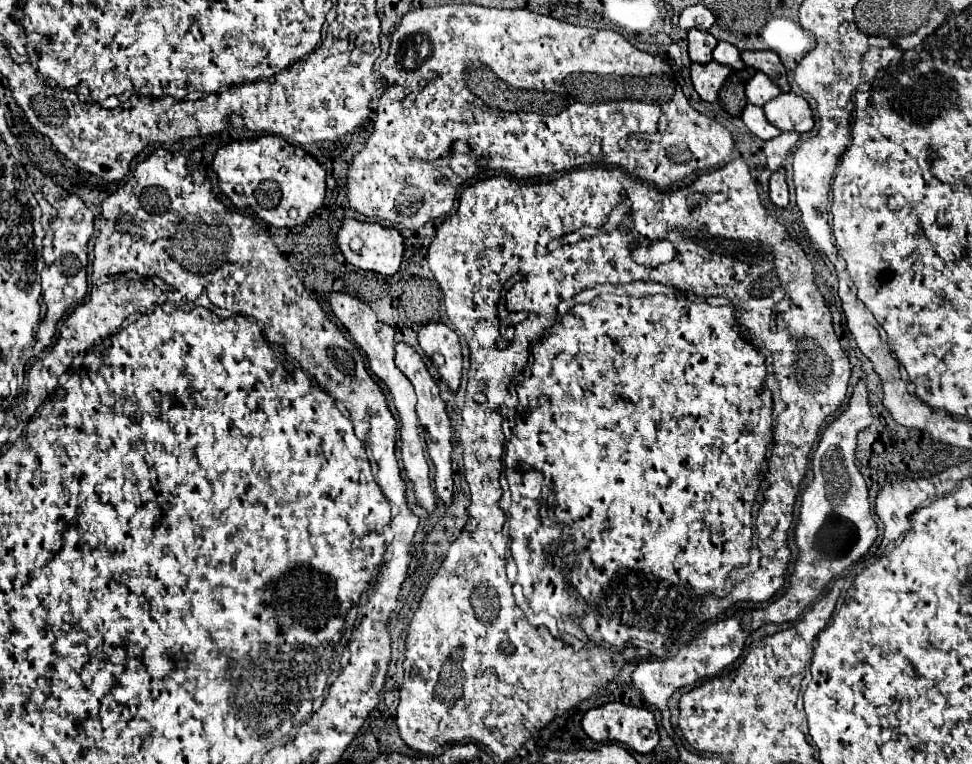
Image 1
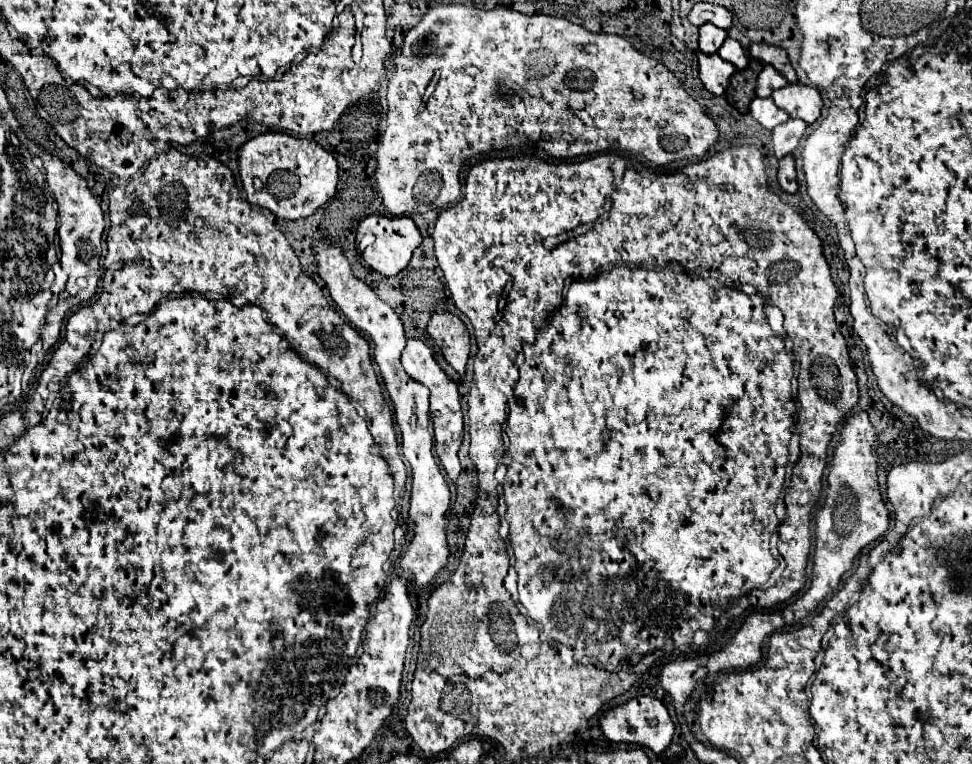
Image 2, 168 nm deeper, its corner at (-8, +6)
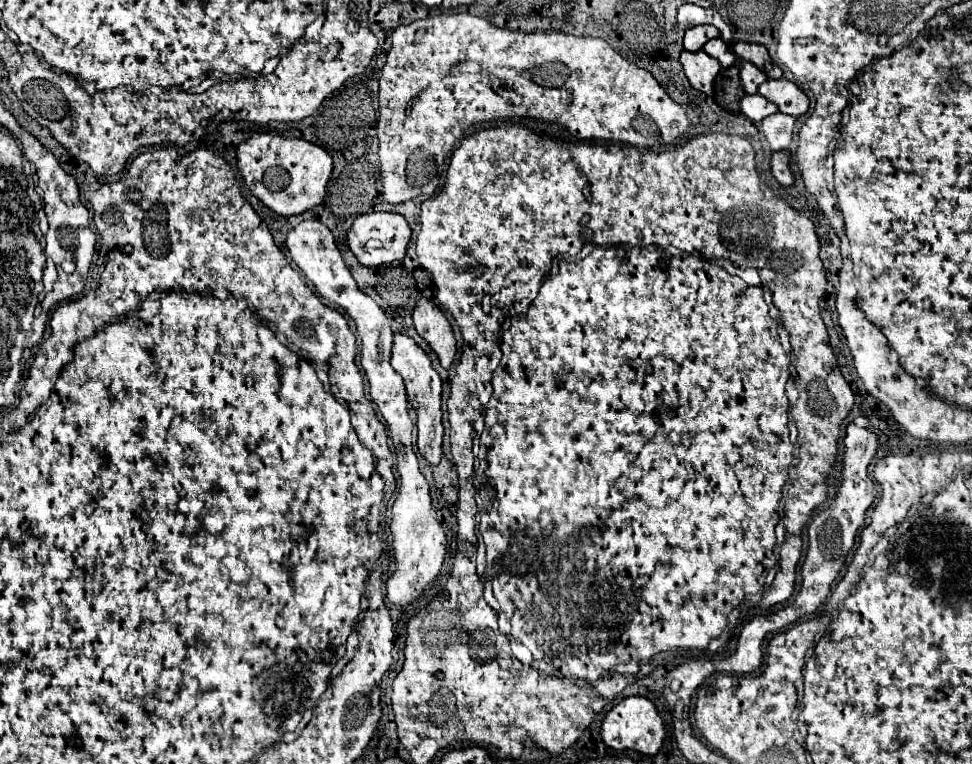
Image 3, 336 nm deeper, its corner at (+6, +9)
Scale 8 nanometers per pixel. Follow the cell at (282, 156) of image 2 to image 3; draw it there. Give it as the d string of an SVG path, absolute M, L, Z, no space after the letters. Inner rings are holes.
M253 134L237 146L237 170L259 202L279 216L291 216L321 204L333 170L333 160L321 146L315 146L303 138Z

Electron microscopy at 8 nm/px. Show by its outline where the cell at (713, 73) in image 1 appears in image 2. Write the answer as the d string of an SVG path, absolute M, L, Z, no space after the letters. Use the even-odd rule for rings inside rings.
M699 51L699 77L705 85L707 91L713 95L723 95L723 91L729 85L731 75L735 73L735 67L727 61L723 61L717 53L715 55L705 55Z

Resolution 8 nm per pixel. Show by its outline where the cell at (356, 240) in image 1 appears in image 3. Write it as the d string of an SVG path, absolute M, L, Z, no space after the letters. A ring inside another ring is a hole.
M371 212L371 214L357 216L351 230L347 232L347 242L351 252L357 256L357 260L363 266L369 266L369 268L403 260L409 240L411 240L411 228L407 220L401 214L391 214L391 212ZM373 244L379 244L379 246L375 248Z

